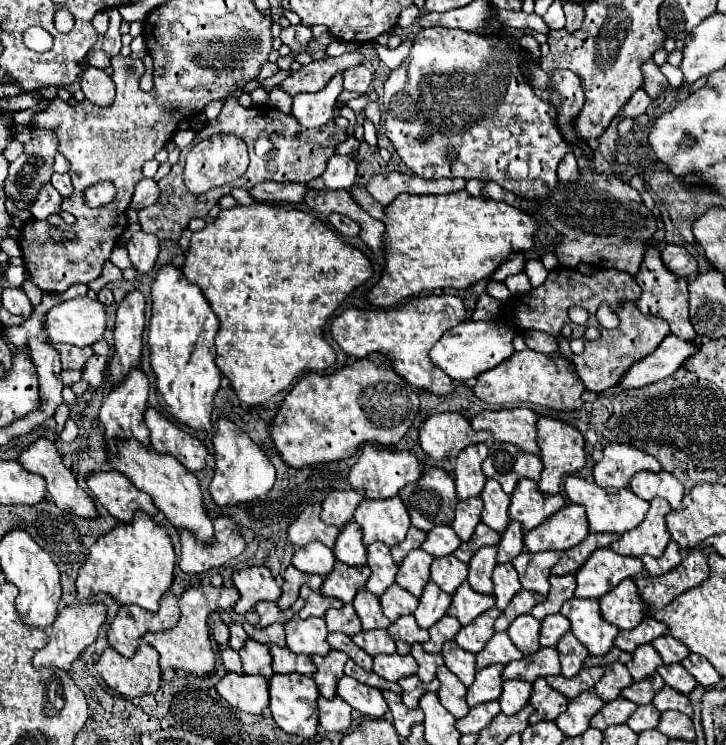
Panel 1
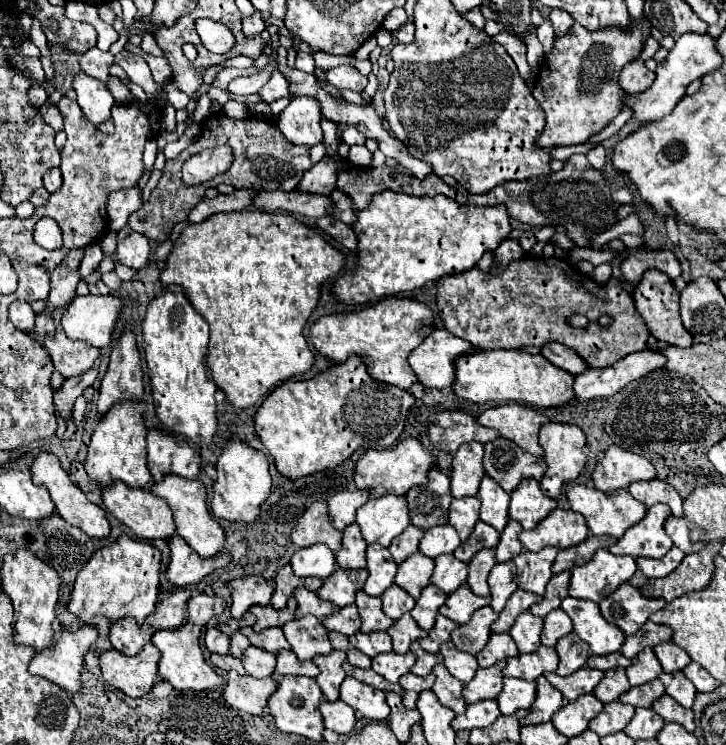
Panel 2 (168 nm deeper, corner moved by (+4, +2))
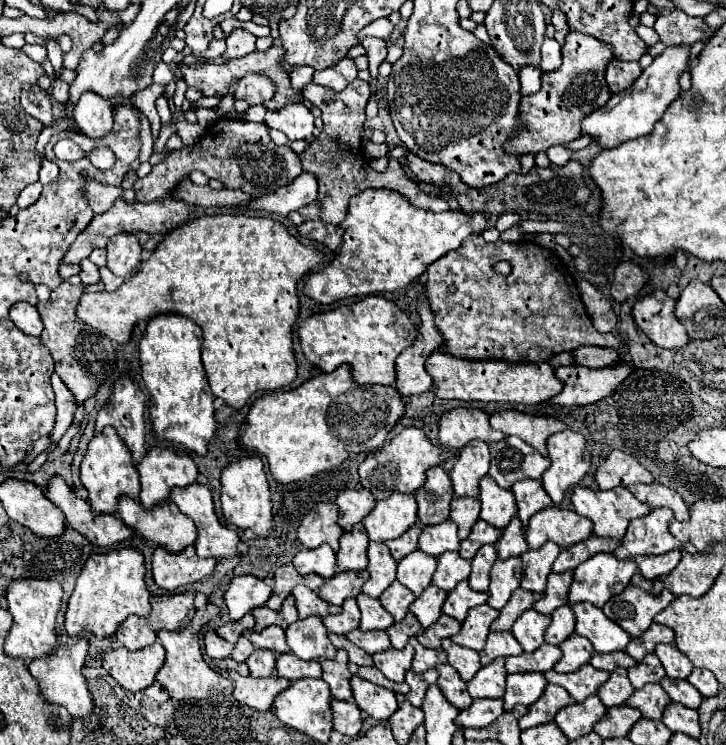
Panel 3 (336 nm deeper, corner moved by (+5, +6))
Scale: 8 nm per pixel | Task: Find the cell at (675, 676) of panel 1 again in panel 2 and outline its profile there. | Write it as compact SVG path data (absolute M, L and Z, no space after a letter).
M673 672L673 674L661 674L659 680L663 682L665 686L665 692L675 698L679 704L683 704L685 708L691 708L693 706L693 700L695 700L695 694L697 690L693 688L693 684L685 678L683 672Z

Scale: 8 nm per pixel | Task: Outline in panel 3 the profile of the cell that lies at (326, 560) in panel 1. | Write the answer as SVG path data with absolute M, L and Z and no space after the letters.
M318 546L312 550L302 550L294 556L292 564L300 574L320 574L322 578L332 578L336 574L336 556L330 546Z

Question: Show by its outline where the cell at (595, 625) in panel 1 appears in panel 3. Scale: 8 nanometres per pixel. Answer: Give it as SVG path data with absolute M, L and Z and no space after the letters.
M584 602L570 604L570 606L576 616L576 632L580 636L586 636L598 654L626 648L630 636L616 622L606 618L602 608Z

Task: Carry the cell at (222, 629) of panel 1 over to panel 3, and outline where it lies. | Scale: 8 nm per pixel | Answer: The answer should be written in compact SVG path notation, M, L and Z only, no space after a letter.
M208 630L204 636L204 648L210 658L228 658L232 654L232 644L216 634L216 630Z

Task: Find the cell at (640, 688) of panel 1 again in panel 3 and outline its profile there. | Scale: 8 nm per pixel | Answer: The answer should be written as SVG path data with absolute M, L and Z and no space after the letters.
M646 684L644 688L634 690L634 694L626 700L628 706L638 708L642 712L642 716L654 718L654 720L662 718L662 710L668 702L670 702L668 694L664 692L664 688L660 684Z

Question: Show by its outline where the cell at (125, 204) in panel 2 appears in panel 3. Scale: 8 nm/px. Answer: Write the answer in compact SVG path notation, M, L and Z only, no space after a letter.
M88 182L88 202L94 210L94 214L102 214L112 208L116 200L124 196L122 186L110 186L110 184L100 184L100 182Z

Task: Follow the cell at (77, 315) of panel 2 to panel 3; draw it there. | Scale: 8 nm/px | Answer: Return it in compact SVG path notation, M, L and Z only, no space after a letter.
M216 214L216 216L202 216L202 218L196 218L184 226L178 226L174 228L172 232L168 232L164 236L164 240L158 244L158 248L154 250L154 254L142 262L142 270L138 270L136 274L132 274L116 292L96 292L96 294L84 294L80 298L80 304L76 306L76 316L80 320L84 320L84 324L100 330L104 336L108 336L110 340L118 342L118 344L124 344L128 342L130 338L130 332L134 328L136 322L140 320L148 320L150 316L156 316L160 312L180 312L188 318L192 318L200 328L202 328L202 334L204 334L204 342L202 342L202 362L204 362L204 370L206 370L206 376L208 376L208 384L212 388L212 394L222 398L226 404L230 404L232 408L242 408L248 398L262 390L262 392L272 392L272 390L280 390L282 386L290 384L294 378L296 378L296 358L294 358L294 340L292 340L292 328L294 328L294 322L298 318L298 312L300 312L300 298L296 294L296 288L298 288L298 282L302 280L302 276L306 276L308 272L312 272L320 262L324 260L324 254L314 248L314 246L302 246L298 242L296 236L292 236L288 232L288 228L284 224L280 224L278 220L270 220L270 218L260 218L260 216L246 216L246 214Z

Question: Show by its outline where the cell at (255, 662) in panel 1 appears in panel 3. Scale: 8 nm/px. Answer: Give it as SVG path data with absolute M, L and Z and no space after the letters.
M260 648L254 650L254 652L248 656L248 660L246 660L252 676L272 676L272 674L274 674L274 668L276 668L274 662L276 662L274 652L260 650Z

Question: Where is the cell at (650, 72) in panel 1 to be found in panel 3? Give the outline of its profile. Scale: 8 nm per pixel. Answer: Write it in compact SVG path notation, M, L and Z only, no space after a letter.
M612 60L606 68L606 82L610 86L610 92L616 94L620 90L626 90L632 82L636 82L640 78L640 74L642 74L642 68L638 62L624 64L620 60Z

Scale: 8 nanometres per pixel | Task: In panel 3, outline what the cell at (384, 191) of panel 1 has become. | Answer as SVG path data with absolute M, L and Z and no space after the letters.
M356 78L354 82L348 84L342 92L332 92L332 88L316 86L314 82L308 82L302 88L302 96L322 110L322 120L324 120L324 132L320 134L320 138L314 140L310 144L310 148L300 154L304 170L318 176L318 202L322 204L322 222L342 224L342 220L348 212L350 198L364 192L366 188L390 188L394 192L400 192L412 204L416 204L418 208L424 208L424 210L432 210L432 212L448 210L446 196L440 194L434 198L434 196L426 194L424 190L420 190L418 182L412 176L408 176L396 160L394 160L394 164L388 164L386 172L368 170L368 162L360 150L360 126L366 120L364 110L366 110L366 102L368 102L370 94L372 92L370 92L368 82L362 82L360 78Z

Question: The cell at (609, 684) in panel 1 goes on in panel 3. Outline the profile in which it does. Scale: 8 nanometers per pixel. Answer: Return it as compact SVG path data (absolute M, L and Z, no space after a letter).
M616 668L610 674L610 678L598 688L596 694L610 708L610 706L624 704L632 692L634 692L634 688L626 676L626 668Z

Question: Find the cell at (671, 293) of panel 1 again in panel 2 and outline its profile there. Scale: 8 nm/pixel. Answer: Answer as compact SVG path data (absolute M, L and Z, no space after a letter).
M649 270L643 276L643 280L637 284L633 298L635 298L637 312L645 320L651 336L655 336L657 340L667 342L671 346L679 346L679 348L689 348L691 346L693 338L689 336L689 332L685 332L685 328L681 324L681 316L679 316L679 292L675 290L673 282L665 274L657 272L657 270Z

